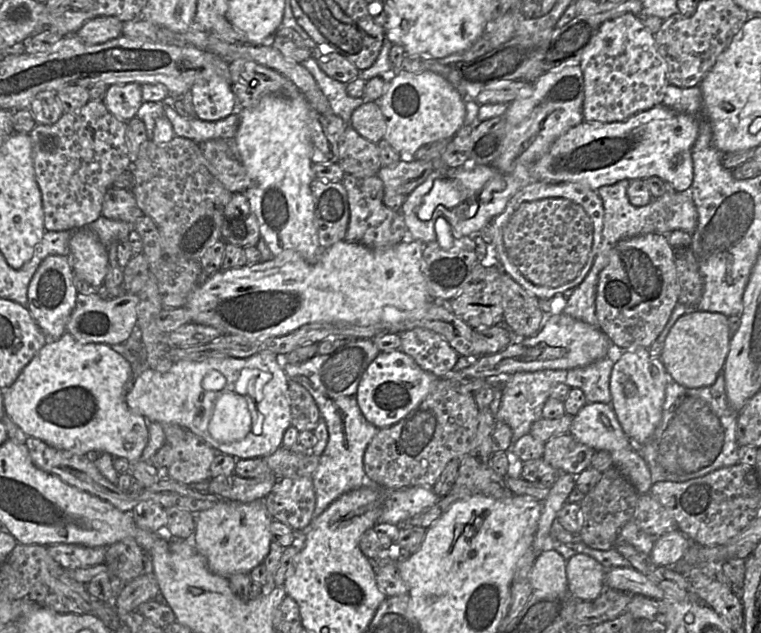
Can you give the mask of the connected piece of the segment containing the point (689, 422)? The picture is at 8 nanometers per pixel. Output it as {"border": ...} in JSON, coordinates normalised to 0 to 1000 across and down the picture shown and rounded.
{"border":[[[950,589],[934,610],[920,613],[903,613],[882,600],[866,671],[845,703],[833,700],[833,708],[850,731],[858,765],[900,761],[971,733],[968,665],[970,652],[959,645],[955,632]]]}

